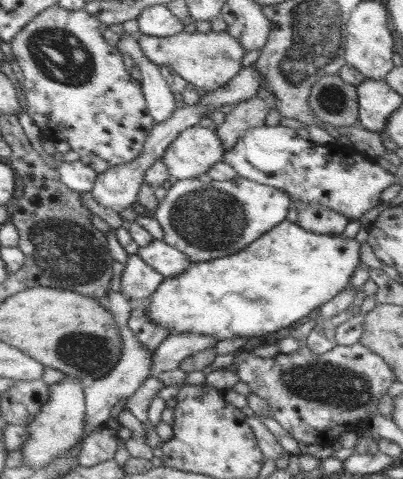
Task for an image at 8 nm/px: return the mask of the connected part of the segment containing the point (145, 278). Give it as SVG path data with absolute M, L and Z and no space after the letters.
M130 254L122 273L122 293L130 300L147 300L164 281L164 276L142 260L140 255Z

